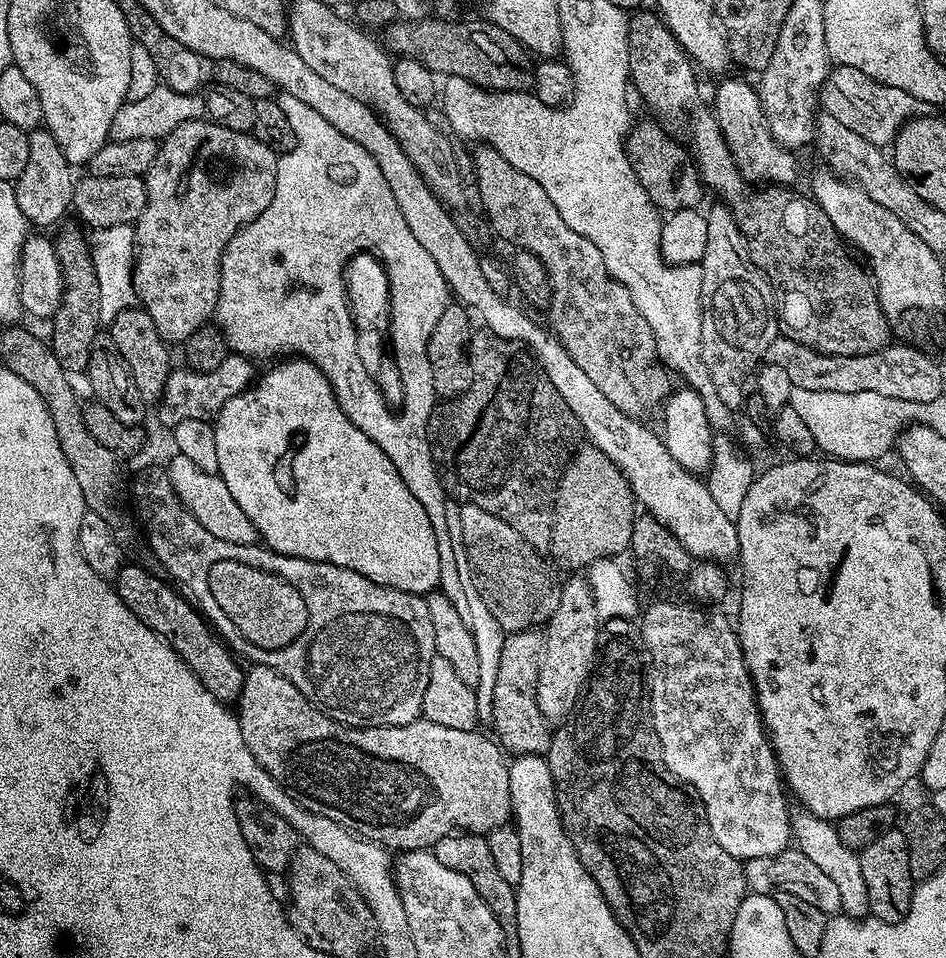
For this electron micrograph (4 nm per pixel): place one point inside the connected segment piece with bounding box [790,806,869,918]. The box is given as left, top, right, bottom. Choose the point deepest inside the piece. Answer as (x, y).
(817, 838)

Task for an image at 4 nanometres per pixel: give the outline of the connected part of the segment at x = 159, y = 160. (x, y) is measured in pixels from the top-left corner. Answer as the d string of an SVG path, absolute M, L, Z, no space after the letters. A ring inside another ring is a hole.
M207 118L182 122L182 126L178 126L174 131L167 133L159 141L154 162L148 173L143 177L146 206L134 225L137 249L134 253L132 274L134 277L134 291L139 303L150 314L158 334L169 345L183 345L184 340L190 338L190 334L194 334L194 330L198 330L213 319L216 303L220 297L220 259L230 242L230 238L234 238L236 231L244 227L245 224L254 222L254 218L258 218L262 214L262 210L266 210L266 206L270 206L270 198L274 198L274 186L276 185L277 159L278 153L270 146L258 142L256 136L247 132L230 130L226 126L215 124L214 121Z

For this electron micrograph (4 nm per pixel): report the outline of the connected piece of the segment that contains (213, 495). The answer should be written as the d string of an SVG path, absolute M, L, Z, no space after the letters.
M176 454L173 460L166 464L166 469L173 483L174 490L181 504L188 509L206 529L210 530L215 537L222 538L224 542L230 542L234 546L250 546L257 543L258 533L254 522L246 518L246 510L234 502L226 482L218 474L206 474L206 470L198 470L190 458Z

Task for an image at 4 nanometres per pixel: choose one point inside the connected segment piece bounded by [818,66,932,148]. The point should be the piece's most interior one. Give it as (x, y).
(875, 111)

